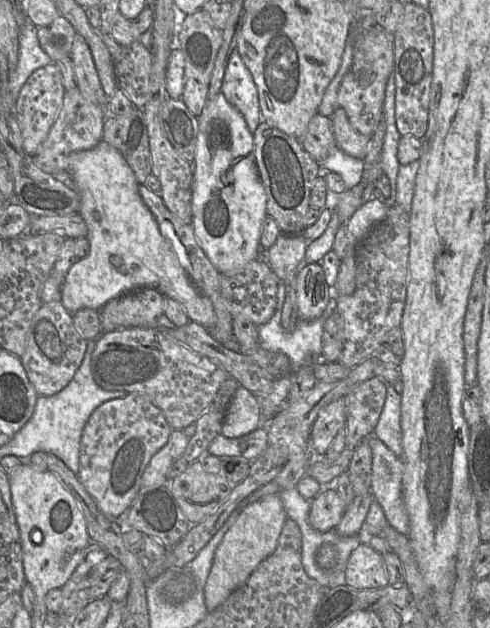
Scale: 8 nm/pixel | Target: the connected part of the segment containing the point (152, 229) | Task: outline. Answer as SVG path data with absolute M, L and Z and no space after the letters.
M100 141L90 150L72 153L69 156L69 171L80 194L78 213L88 228L90 251L86 257L78 259L65 276L61 293L61 303L64 308L72 314L81 309L100 310L114 298L150 287L168 298L177 300L184 307L190 321L195 321L205 328L212 328L217 321L212 302L195 286L180 265L172 245L161 235L155 217L140 196L135 174L123 155L112 145Z

